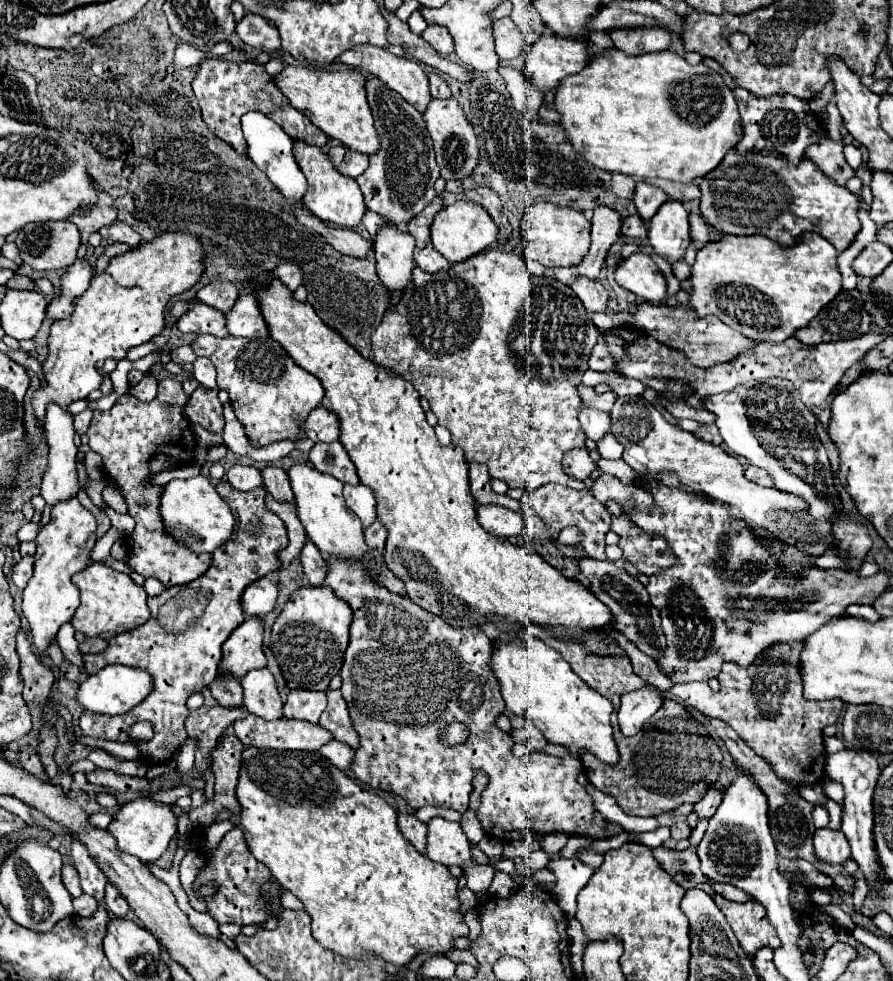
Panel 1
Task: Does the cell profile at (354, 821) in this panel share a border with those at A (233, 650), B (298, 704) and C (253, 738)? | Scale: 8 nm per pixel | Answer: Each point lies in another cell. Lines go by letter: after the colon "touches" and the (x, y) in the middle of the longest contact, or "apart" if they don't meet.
A: apart
B: apart
C: touches (282, 749)

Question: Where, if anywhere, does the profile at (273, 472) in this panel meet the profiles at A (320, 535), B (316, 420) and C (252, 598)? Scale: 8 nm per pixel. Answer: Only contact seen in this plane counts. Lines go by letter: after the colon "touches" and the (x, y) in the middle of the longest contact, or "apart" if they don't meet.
A: touches (290, 485)
B: apart
C: apart

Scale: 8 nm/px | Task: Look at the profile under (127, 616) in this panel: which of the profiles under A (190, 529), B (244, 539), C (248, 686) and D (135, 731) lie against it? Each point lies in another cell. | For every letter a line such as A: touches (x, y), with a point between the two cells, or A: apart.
A: apart
B: touches (137, 625)
C: apart
D: apart

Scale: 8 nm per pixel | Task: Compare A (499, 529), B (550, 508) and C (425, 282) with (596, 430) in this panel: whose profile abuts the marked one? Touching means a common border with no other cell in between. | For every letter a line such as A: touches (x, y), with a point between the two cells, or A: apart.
A: apart
B: apart
C: touches (580, 422)

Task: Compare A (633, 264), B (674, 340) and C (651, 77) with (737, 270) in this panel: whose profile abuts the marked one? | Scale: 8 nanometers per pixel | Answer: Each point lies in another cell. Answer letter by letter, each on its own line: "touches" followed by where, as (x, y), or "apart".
A: apart
B: touches (723, 322)
C: apart

